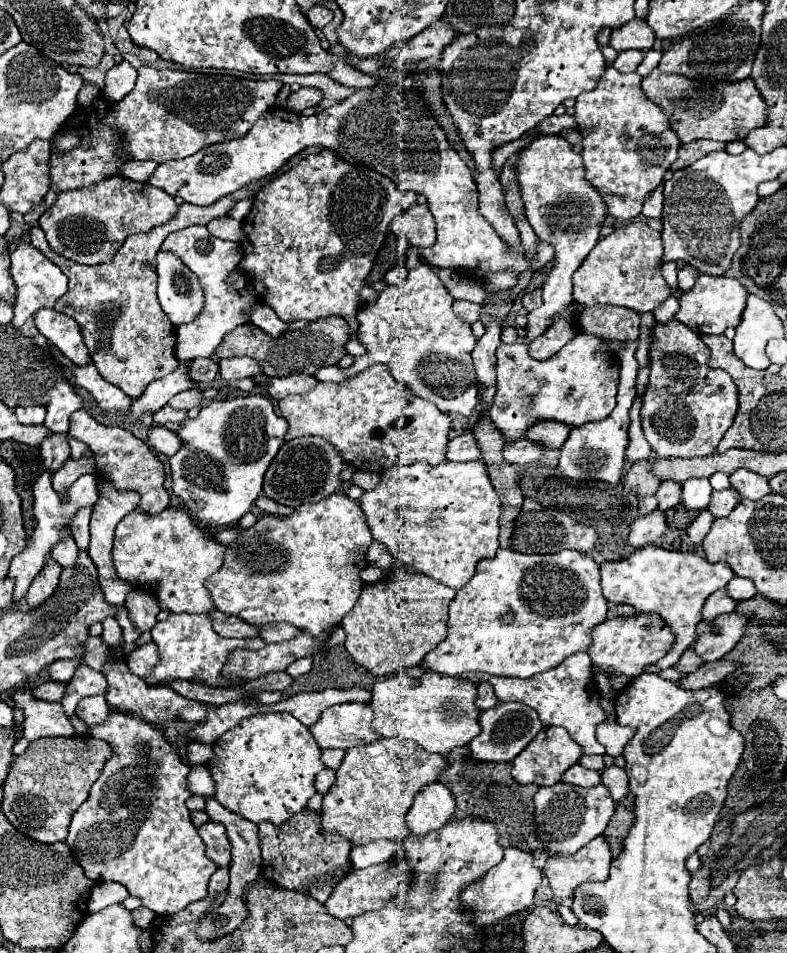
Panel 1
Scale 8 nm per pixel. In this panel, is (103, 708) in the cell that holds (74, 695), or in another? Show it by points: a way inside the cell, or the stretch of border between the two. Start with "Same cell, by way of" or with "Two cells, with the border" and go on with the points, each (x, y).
Two cells, with the border (89, 733), (87, 725), (75, 715), (75, 709), (77, 709), (79, 701), (85, 697), (105, 696)

